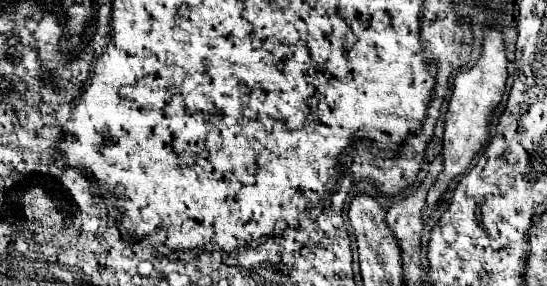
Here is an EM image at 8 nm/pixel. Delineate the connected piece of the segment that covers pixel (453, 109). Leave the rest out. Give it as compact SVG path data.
M487 30L483 40L483 54L477 60L477 64L469 70L461 70L455 76L451 98L447 104L445 114L445 134L443 134L443 172L437 176L437 180L431 184L427 194L427 208L439 202L441 194L449 188L451 180L467 170L477 150L481 150L487 144L489 138L489 116L501 102L503 90L507 80L507 56L501 32Z

